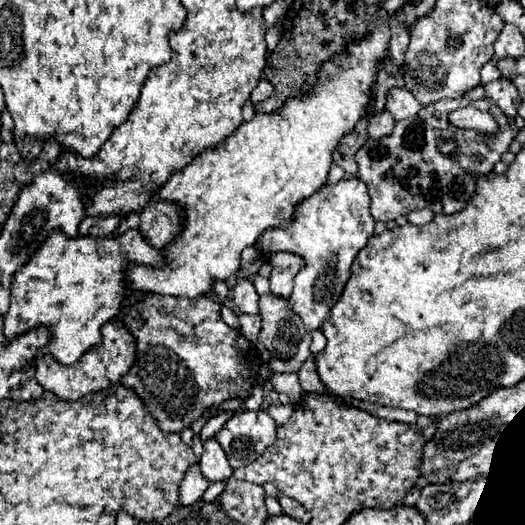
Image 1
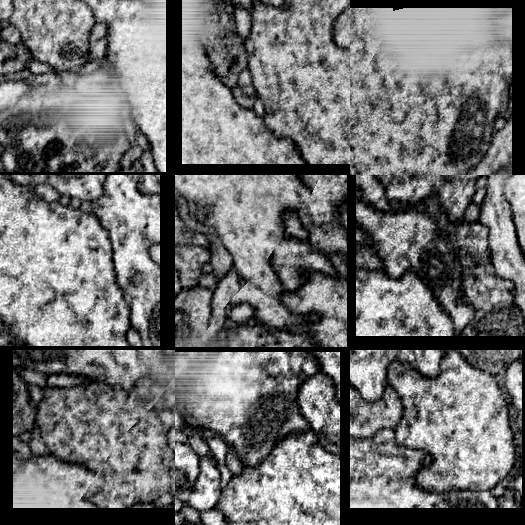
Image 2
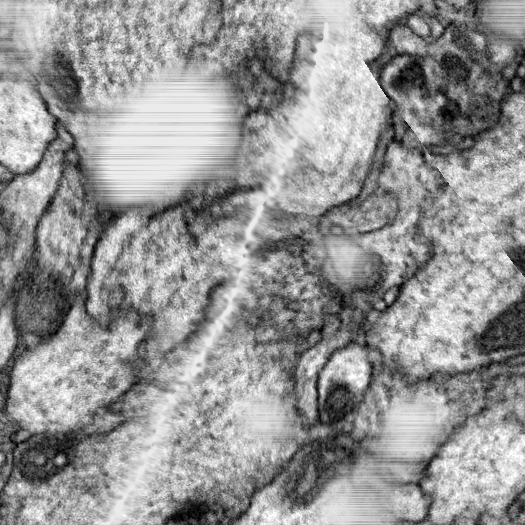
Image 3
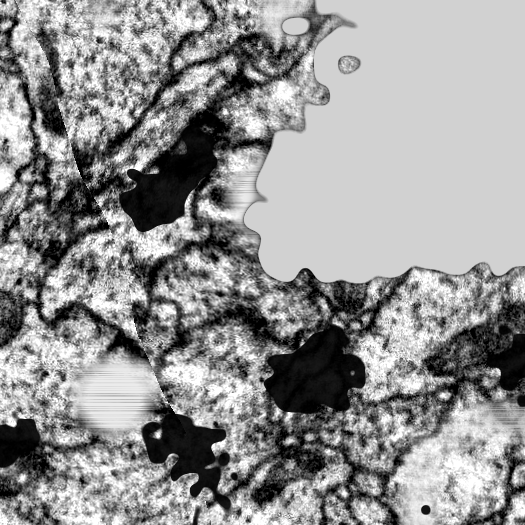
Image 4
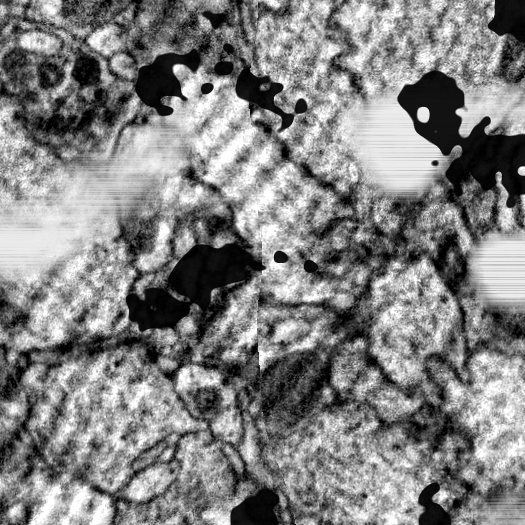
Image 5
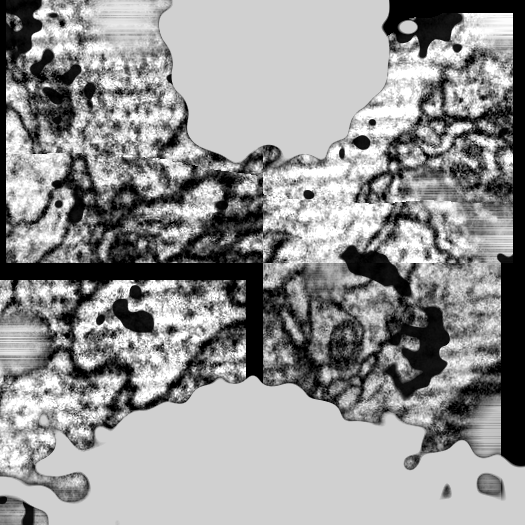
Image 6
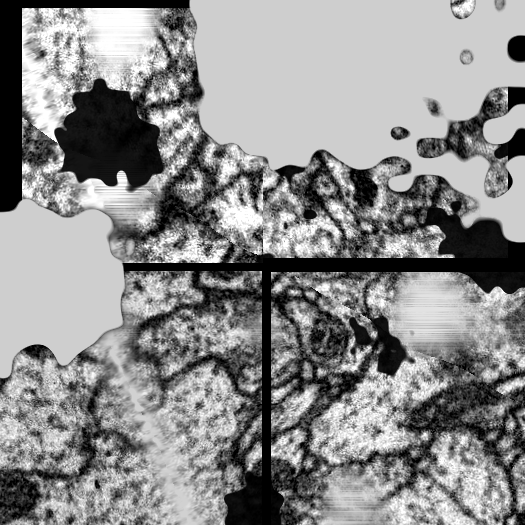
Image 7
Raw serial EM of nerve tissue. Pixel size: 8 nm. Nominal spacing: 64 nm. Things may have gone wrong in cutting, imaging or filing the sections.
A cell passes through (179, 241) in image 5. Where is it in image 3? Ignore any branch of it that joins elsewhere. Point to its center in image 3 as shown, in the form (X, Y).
(375, 214)

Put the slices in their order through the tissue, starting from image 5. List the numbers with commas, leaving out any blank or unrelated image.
5, 1, 2, 6, 3, 4, 7

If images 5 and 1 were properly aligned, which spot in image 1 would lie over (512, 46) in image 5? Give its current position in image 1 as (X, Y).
(15, 24)

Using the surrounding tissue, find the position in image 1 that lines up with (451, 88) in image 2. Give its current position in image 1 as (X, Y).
(36, 12)

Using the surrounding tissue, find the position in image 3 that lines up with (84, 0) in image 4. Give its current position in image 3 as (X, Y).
(96, 27)

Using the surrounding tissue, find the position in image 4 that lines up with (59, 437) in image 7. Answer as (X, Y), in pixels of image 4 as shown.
(71, 401)

